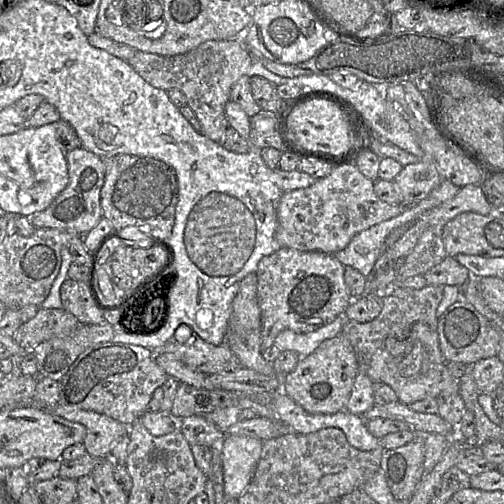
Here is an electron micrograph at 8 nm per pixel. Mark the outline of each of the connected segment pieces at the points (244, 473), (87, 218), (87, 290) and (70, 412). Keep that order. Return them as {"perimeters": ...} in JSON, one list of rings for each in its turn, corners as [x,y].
{"perimeters":[[[[226,435],[220,446],[224,494],[227,500],[238,499],[247,489],[262,452],[263,441],[249,436]]],[[[82,146],[66,153],[69,182],[65,189],[45,210],[29,216],[36,228],[52,228],[73,231],[85,235],[101,220],[101,188],[105,181],[104,159]]],[[[66,279],[60,287],[62,308],[84,325],[104,323],[103,309],[98,303],[91,282]]],[[[61,404],[45,409],[66,420],[80,423],[86,428],[83,441],[87,454],[95,458],[110,457],[113,447],[129,433],[129,425],[93,411],[73,409]]]]}

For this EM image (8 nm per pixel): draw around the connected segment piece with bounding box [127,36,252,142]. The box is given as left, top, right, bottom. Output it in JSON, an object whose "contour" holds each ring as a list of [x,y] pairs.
{"contour":[[[239,36],[225,40],[206,41],[181,55],[162,56],[137,51],[127,62],[151,86],[165,91],[172,88],[179,89],[200,122],[201,134],[214,142],[219,142],[229,127],[225,105],[230,100],[232,86],[248,73],[252,57]]]}

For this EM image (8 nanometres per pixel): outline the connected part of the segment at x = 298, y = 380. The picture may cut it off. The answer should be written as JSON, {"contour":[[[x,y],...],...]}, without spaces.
{"contour":[[[339,334],[324,340],[308,356],[301,357],[296,368],[283,377],[282,391],[307,412],[334,414],[346,409],[358,373],[354,349],[349,340],[343,334]]]}

